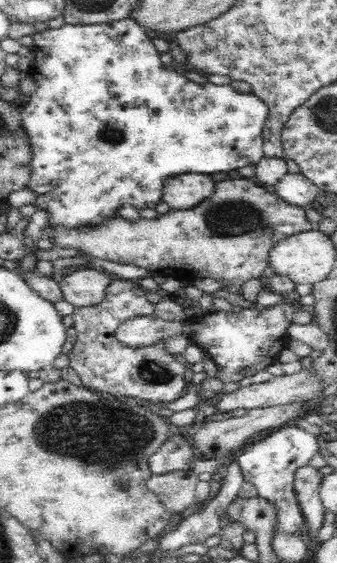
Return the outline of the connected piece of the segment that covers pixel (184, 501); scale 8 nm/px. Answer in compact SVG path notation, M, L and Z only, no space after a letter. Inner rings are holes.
M191 469L177 470L161 475L152 475L147 480L147 488L160 499L160 504L168 513L182 513L196 503L198 475Z

